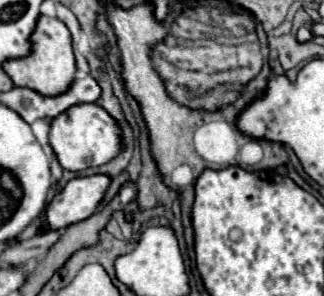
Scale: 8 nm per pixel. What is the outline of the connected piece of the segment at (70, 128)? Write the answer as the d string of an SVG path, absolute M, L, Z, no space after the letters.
M78 104L68 108L68 112L56 116L50 124L48 144L56 154L60 166L70 172L80 172L90 166L102 166L112 160L122 148L118 124L106 114L104 108L96 104Z

